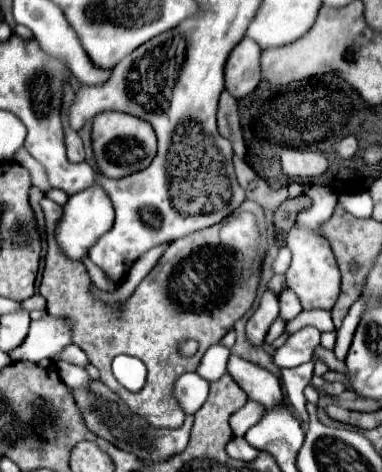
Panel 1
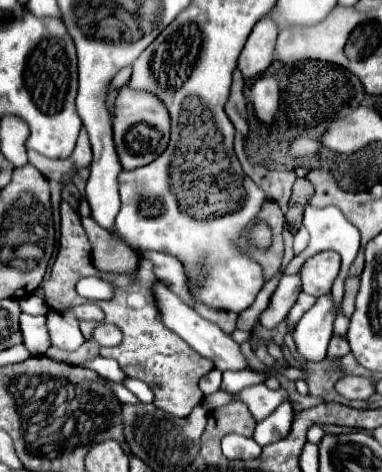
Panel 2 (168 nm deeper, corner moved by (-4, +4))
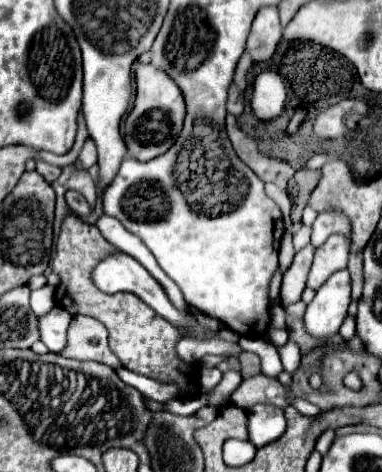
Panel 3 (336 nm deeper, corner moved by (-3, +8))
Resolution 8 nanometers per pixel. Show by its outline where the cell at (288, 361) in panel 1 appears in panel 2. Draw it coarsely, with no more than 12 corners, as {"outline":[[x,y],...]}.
{"outline":[[331,294],[317,298],[293,330],[307,360],[327,354],[339,306]]}

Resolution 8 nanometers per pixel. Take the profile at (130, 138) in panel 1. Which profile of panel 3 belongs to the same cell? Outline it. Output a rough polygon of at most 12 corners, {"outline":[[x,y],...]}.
{"outline":[[152,64],[136,68],[126,116],[128,154],[164,154],[184,122],[178,86]]}

